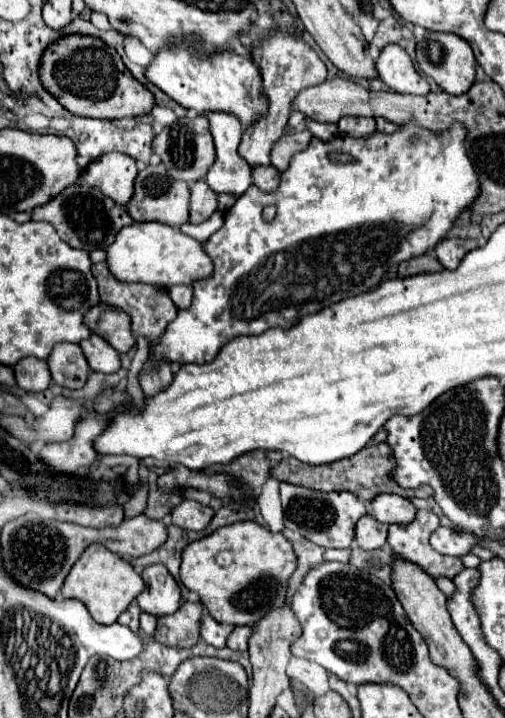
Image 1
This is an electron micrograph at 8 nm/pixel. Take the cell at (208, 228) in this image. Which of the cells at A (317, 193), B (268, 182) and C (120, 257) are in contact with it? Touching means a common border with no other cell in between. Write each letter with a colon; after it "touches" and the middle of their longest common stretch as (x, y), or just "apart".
A: touches (217, 230)
B: apart
C: touches (189, 236)

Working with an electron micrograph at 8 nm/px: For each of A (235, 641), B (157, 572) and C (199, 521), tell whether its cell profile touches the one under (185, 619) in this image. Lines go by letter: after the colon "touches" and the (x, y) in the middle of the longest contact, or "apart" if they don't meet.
A: apart
B: touches (171, 612)
C: apart

